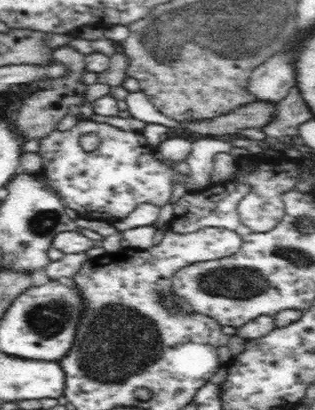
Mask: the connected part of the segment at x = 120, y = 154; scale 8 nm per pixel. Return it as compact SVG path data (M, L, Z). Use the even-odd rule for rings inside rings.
M90 119L79 120L77 125L65 131L55 128L38 141L39 148L35 153L41 157L39 171L58 191L66 207L76 211L80 219L106 222L125 219L141 203L157 207L167 205L175 185L186 188L187 174L183 173L182 166L176 164L173 168L165 163L139 132ZM89 132L97 133L101 138L101 144L91 152L79 146L79 136Z

